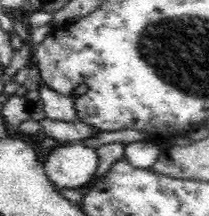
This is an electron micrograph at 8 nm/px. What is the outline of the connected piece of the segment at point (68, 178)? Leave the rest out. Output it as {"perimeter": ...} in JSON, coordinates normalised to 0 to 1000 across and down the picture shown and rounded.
{"perimeter":[[[321,662],[249,690],[211,745],[211,787],[273,875],[383,880],[464,792],[464,694],[397,662]]]}

